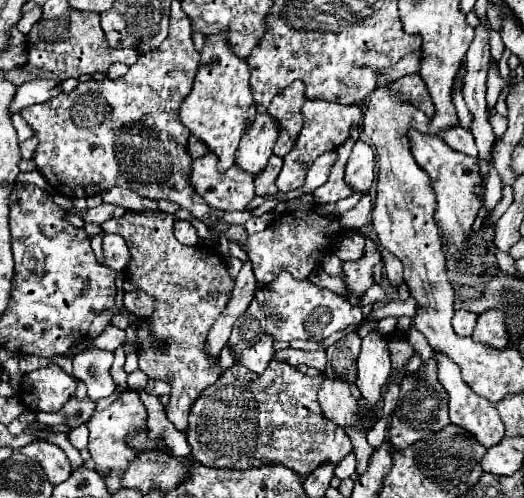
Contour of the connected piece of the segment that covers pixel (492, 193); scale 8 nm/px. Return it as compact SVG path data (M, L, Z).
M491 170L491 174L489 174L489 180L487 180L487 184L485 184L485 200L483 200L483 206L491 212L495 206L497 206L497 202L501 200L501 184L499 184L499 176L495 174L495 170Z

